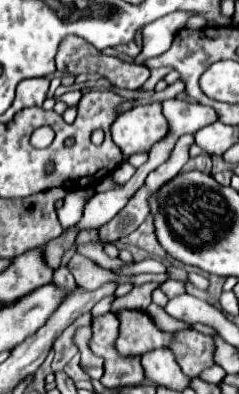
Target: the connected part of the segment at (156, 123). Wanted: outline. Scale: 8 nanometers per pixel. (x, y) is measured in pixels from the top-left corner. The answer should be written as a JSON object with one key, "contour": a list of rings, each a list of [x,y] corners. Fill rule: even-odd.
{"contour":[[[161,103],[135,107],[135,121],[113,121],[113,143],[121,149],[123,161],[143,151],[167,135],[167,119],[163,117]]]}

